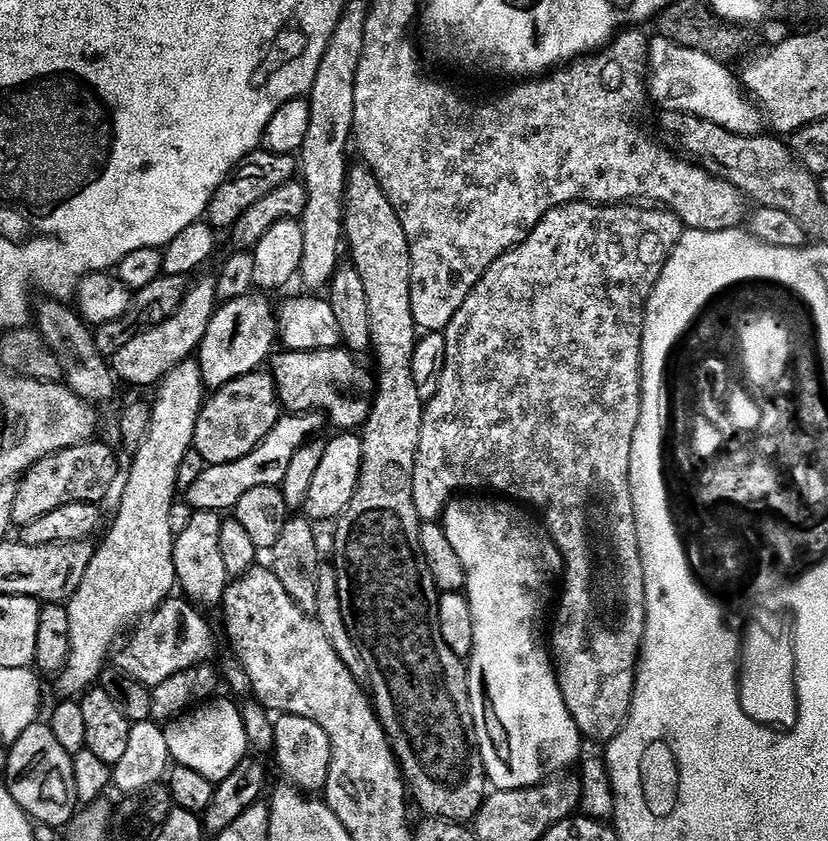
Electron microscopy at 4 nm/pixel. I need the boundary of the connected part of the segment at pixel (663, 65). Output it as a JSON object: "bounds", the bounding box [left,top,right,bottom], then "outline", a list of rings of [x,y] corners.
{"bounds":[648,38,766,136],"outline":[[[656,38],[648,50],[650,96],[665,112],[688,112],[714,122],[739,136],[761,135],[766,120],[761,109],[746,95],[741,81],[732,77],[733,69],[698,50],[678,46],[673,40]]]}

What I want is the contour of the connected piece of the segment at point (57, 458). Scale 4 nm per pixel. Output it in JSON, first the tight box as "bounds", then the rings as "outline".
{"bounds":[12,443,116,526],"outline":[[[96,443],[79,444],[50,454],[19,477],[20,489],[12,500],[12,520],[16,526],[34,522],[63,504],[101,503],[100,499],[111,490],[116,480],[116,456],[106,445]]]}

